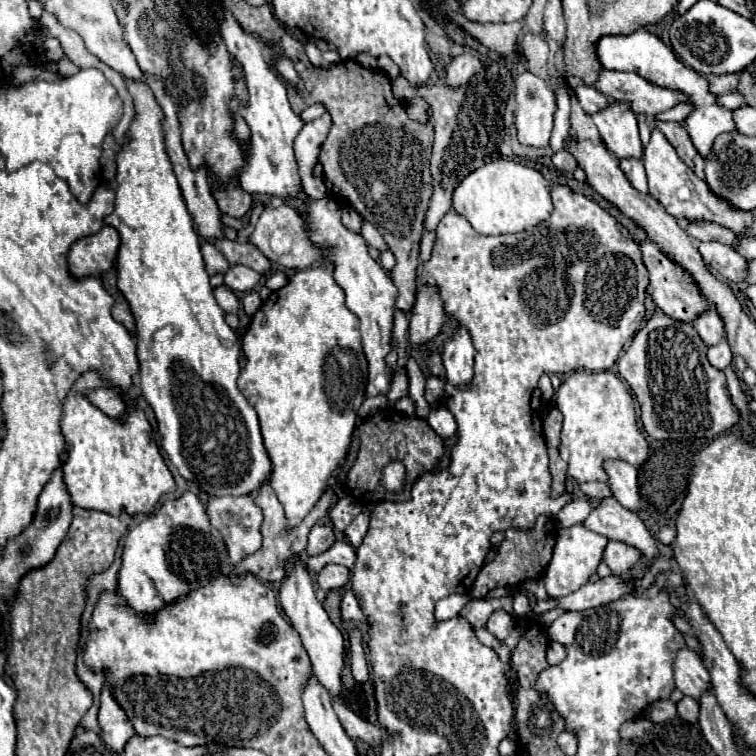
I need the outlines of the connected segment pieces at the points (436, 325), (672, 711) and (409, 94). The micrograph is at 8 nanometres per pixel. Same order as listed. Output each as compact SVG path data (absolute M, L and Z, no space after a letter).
M419 285L415 303L409 315L409 341L413 347L423 347L431 341L445 323L445 307L437 287Z
M655 701L647 709L647 717L655 723L665 723L677 715L677 705L671 701Z
M403 77L393 79L391 85L393 85L393 95L395 95L399 101L403 101L403 103L409 101L409 99L413 99L413 97L417 95L417 91L415 91Z

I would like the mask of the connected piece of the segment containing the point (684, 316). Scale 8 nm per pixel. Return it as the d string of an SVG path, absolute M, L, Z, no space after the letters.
M641 241L641 251L643 251L643 263L649 271L649 293L653 301L657 303L659 309L663 309L669 317L677 321L693 321L701 311L709 309L707 301L701 297L695 281L691 279L689 273L685 273L677 263L673 263L667 255L659 251L659 247L653 241Z

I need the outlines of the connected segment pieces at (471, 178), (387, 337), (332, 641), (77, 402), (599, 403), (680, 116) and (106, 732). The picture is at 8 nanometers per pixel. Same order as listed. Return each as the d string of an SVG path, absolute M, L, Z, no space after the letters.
M495 159L467 175L453 191L453 209L481 235L507 235L527 231L545 221L551 211L551 183L535 169L507 159Z
M323 197L319 201L309 201L309 215L305 217L309 223L309 237L311 241L319 243L325 249L325 261L335 265L335 281L343 287L347 295L347 307L361 319L361 339L363 351L369 363L369 379L367 379L367 397L385 395L391 389L393 373L387 367L385 357L391 353L391 331L393 331L393 317L395 317L395 299L397 289L389 279L387 271L369 257L367 243L361 235L349 231L341 223L341 207L335 199Z
M293 555L287 561L285 567L285 577L281 581L281 589L279 589L279 601L283 611L287 613L287 617L291 619L293 627L299 631L303 647L309 653L311 659L311 667L315 677L329 689L331 695L339 697L341 695L341 669L343 669L343 635L341 631L331 623L329 615L325 613L323 605L317 601L315 591L313 591L313 577L307 569L305 559L301 559L301 555Z
M95 371L85 373L63 403L61 433L67 443L69 459L63 463L61 471L71 501L77 507L103 513L151 513L161 495L175 491L175 481L161 459L155 441L151 439L151 425L147 423L143 411L131 405L125 423L107 417L83 397L83 391L91 391L97 385L109 383L101 381Z
M609 371L573 373L561 383L555 405L563 413L559 453L569 465L567 473L577 479L577 483L607 481L607 473L601 467L605 459L623 459L635 467L647 459L649 447L639 431L631 393L621 377Z
M681 103L681 105L665 111L665 113L655 115L655 121L659 121L659 119L661 121L683 121L683 119L687 119L689 113L691 113L691 103Z
M103 687L101 693L101 709L99 709L99 727L101 727L101 739L103 743L115 751L121 753L123 747L127 745L127 741L131 739L131 735L135 735L127 715L123 713L123 709L115 703L109 687Z

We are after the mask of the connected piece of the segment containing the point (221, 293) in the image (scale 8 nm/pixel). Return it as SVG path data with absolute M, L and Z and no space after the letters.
M225 285L215 287L215 299L225 313L239 313L239 299L229 287L225 287Z

